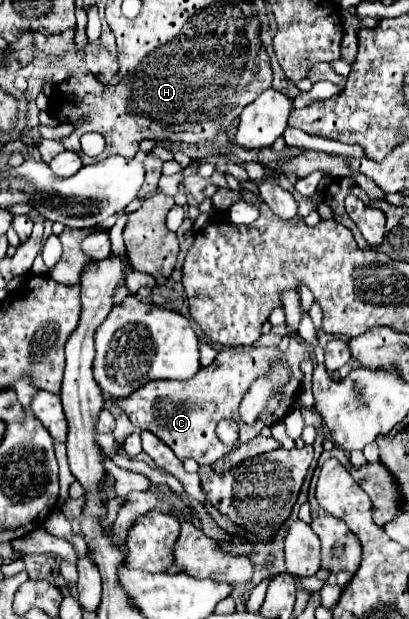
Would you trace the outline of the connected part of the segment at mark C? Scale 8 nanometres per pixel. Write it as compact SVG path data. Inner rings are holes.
M291 338L287 352L281 352L279 348L269 348L269 346L251 346L247 350L221 350L215 356L213 364L201 368L193 378L183 382L167 382L167 380L147 382L139 390L135 390L135 394L123 400L117 400L117 404L127 412L133 426L141 430L149 430L155 436L159 436L163 442L167 442L167 446L171 446L171 450L175 452L179 460L193 458L201 466L207 466L231 450L217 438L215 428L225 418L241 422L237 408L245 390L253 382L253 378L257 378L265 368L269 368L273 360L283 360L291 366L291 372L293 372L291 382L281 390L283 398L281 398L281 392L277 396L279 418L285 418L293 408L295 396L303 380L303 372L299 364L309 356L311 352L307 344L299 342L297 338Z

